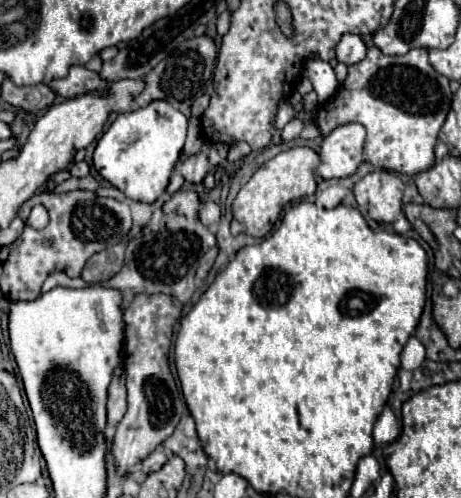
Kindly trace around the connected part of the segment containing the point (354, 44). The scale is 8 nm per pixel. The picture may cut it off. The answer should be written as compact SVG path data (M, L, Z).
M345 34L337 48L335 48L335 54L337 54L337 60L343 62L343 64L357 64L359 60L363 60L363 56L367 54L367 46L363 42L361 36L357 34Z

